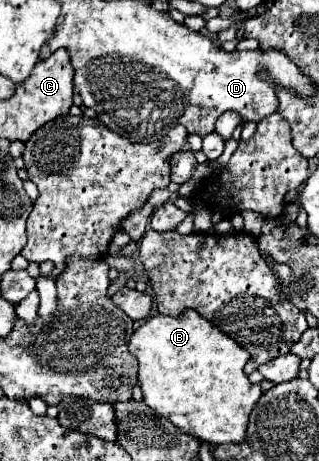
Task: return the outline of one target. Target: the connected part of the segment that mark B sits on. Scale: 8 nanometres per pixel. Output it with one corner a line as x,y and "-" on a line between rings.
185,309
179,317
153,315
135,329
129,351
139,361
139,385
143,399
157,413
157,417
169,419
183,433
203,439
211,445
241,443
245,439
249,413
261,397
261,387
253,385
243,373
249,353
243,351
243,347
239,347
231,337
221,333
213,323
193,309

